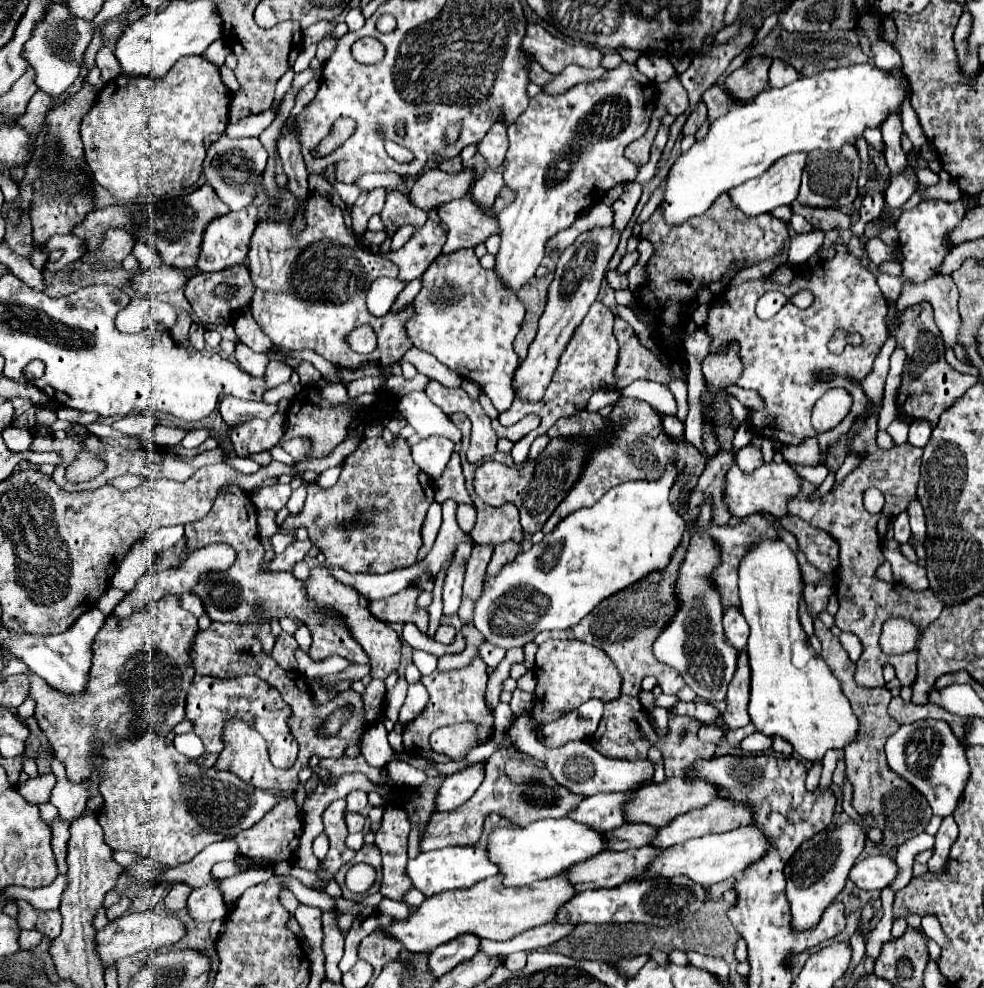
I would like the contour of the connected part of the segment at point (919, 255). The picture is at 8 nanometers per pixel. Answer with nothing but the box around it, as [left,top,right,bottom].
[877,200,967,302]

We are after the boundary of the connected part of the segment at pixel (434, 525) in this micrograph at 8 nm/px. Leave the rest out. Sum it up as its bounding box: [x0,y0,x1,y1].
[416,502,442,563]

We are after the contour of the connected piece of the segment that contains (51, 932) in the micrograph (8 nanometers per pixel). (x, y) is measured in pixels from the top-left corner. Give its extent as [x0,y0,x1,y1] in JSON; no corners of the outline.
[17,902,61,938]

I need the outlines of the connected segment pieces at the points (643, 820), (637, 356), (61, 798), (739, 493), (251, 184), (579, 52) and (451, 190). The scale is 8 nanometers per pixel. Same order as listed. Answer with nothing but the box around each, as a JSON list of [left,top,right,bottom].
[[623,778,717,828],[615,316,687,386],[51,760,89,822],[725,462,801,518],[203,134,267,210],[521,24,601,74],[409,168,473,212]]

